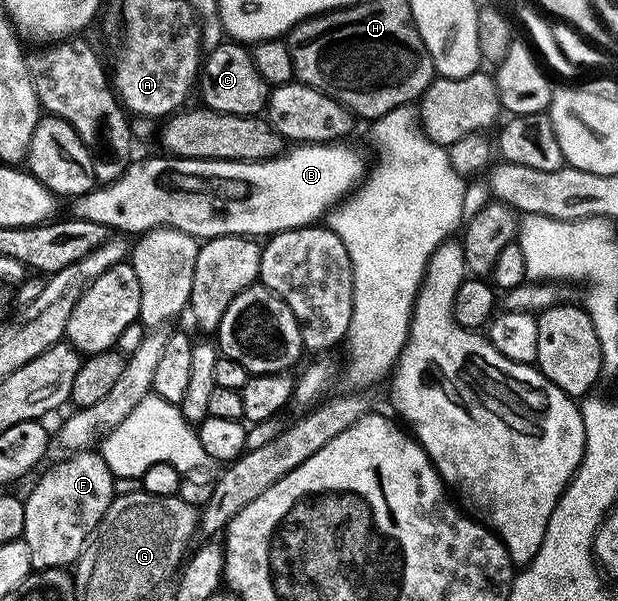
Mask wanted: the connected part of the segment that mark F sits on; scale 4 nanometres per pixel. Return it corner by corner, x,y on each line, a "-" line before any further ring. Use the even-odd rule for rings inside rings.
79,450
46,471
24,498
24,528
21,541
28,544
28,556
35,571
57,570
77,563
86,539
100,524
116,497
116,477
101,453

